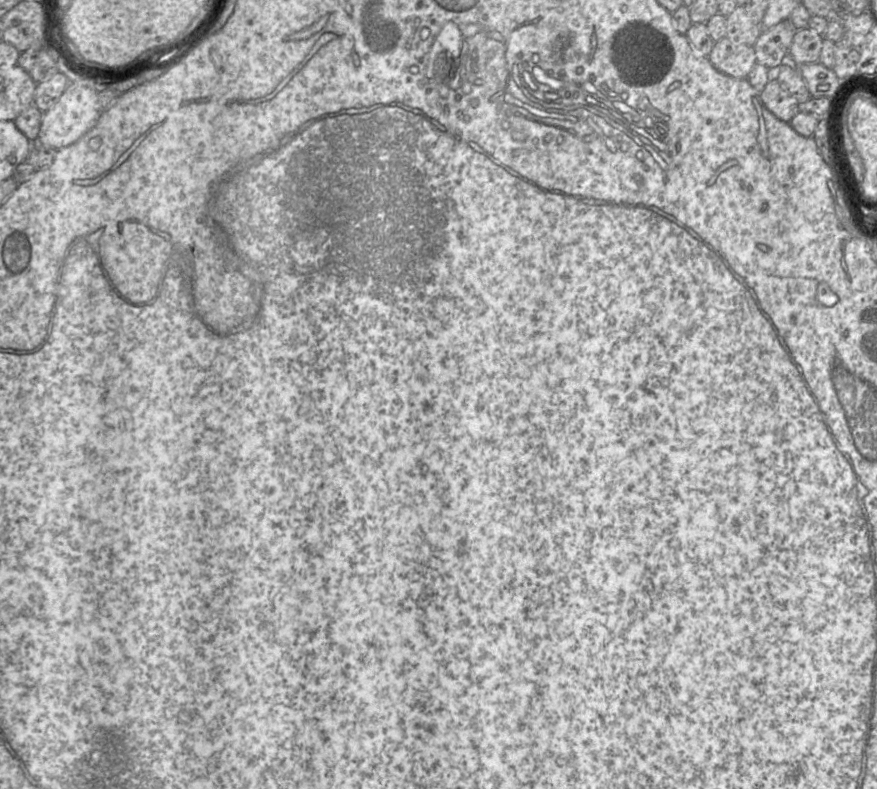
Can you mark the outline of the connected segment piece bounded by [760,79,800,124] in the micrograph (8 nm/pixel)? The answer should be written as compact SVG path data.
M770 79L760 92L762 105L778 120L789 123L800 111L799 103L791 97L777 79Z

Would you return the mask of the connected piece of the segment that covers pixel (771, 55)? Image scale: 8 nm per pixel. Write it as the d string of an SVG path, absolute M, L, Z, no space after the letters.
M789 19L764 29L753 45L757 63L777 68L786 62L796 31Z

